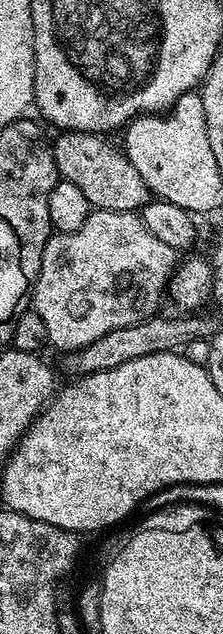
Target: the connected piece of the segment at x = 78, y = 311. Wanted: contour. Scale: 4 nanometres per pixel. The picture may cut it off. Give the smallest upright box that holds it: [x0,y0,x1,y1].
[31,210,179,353]

